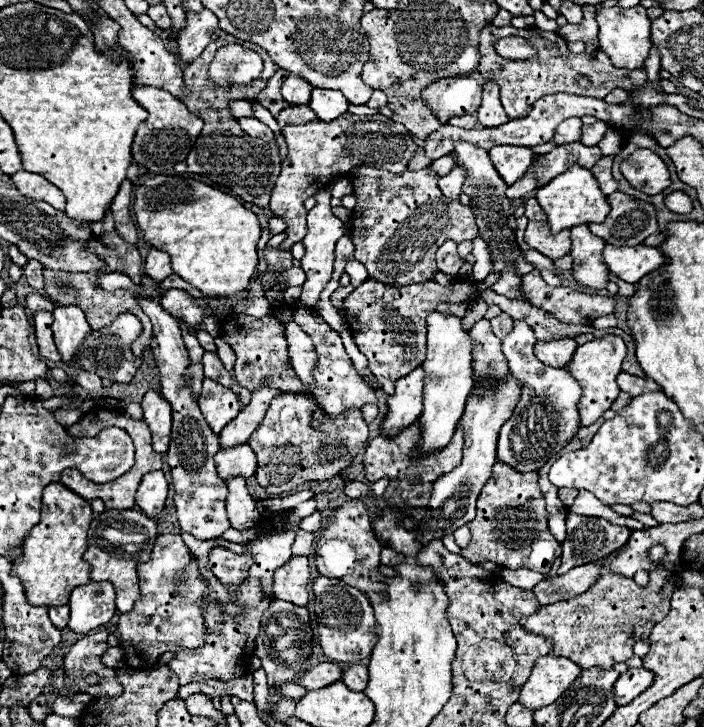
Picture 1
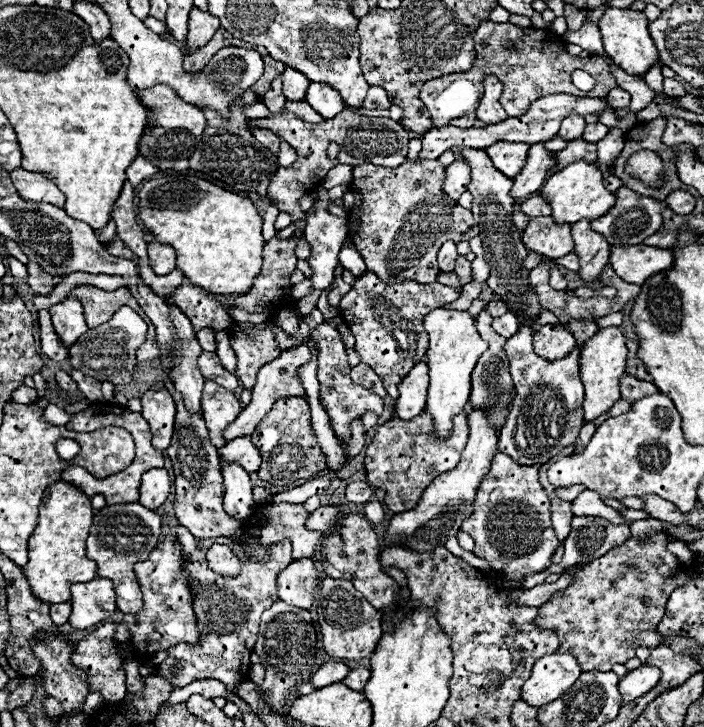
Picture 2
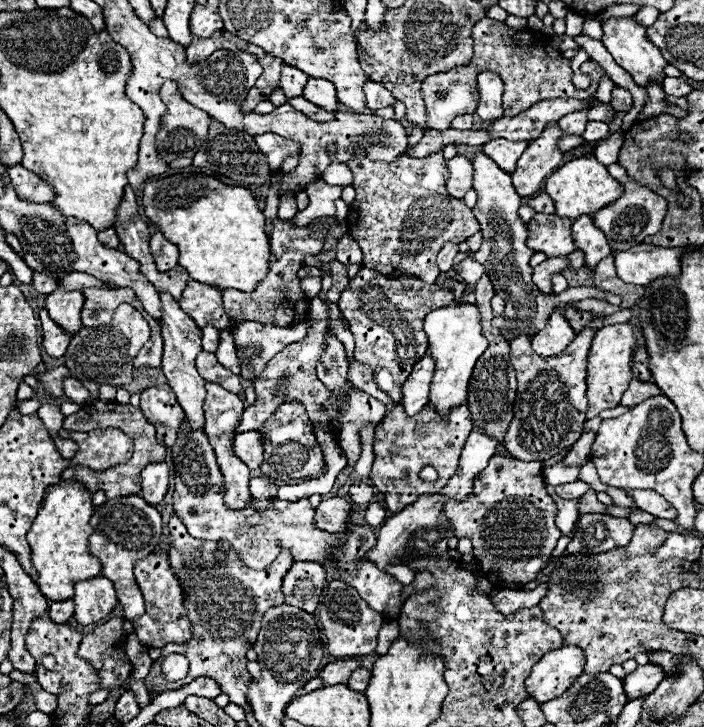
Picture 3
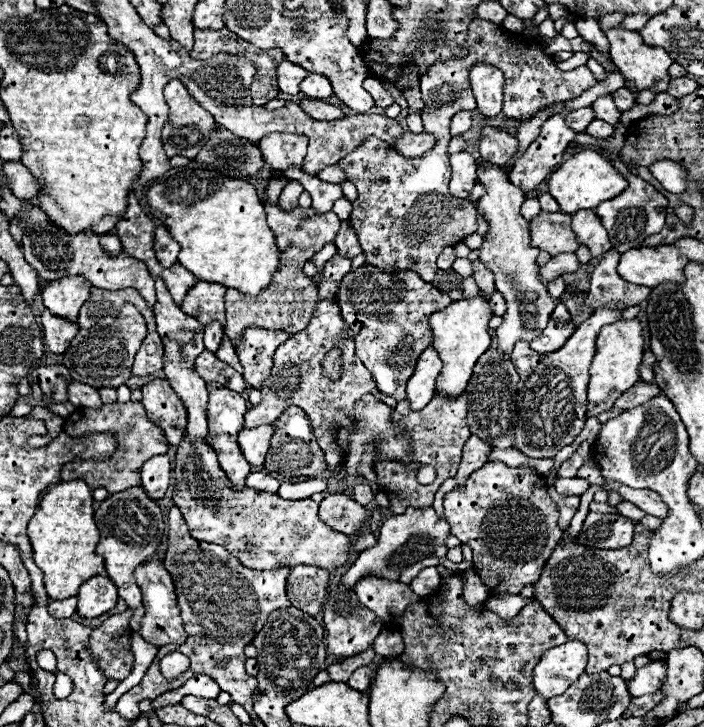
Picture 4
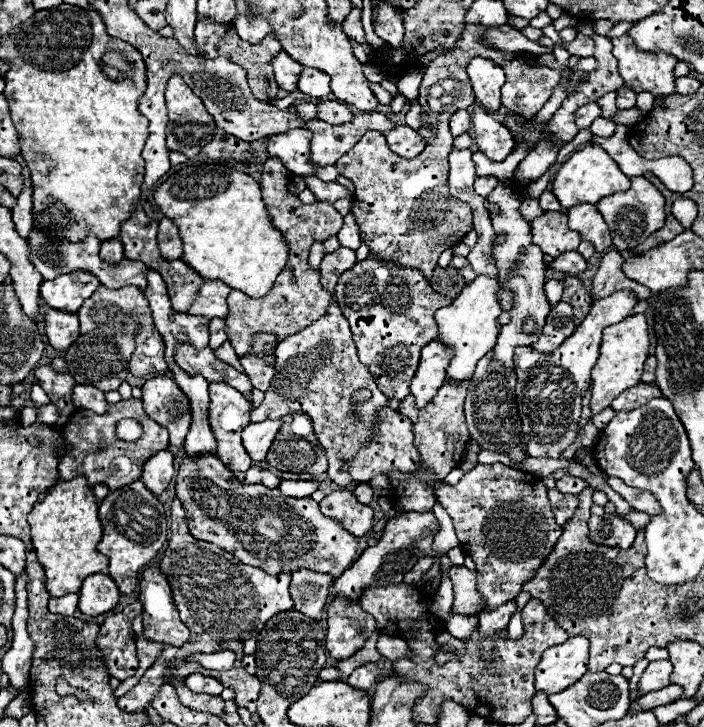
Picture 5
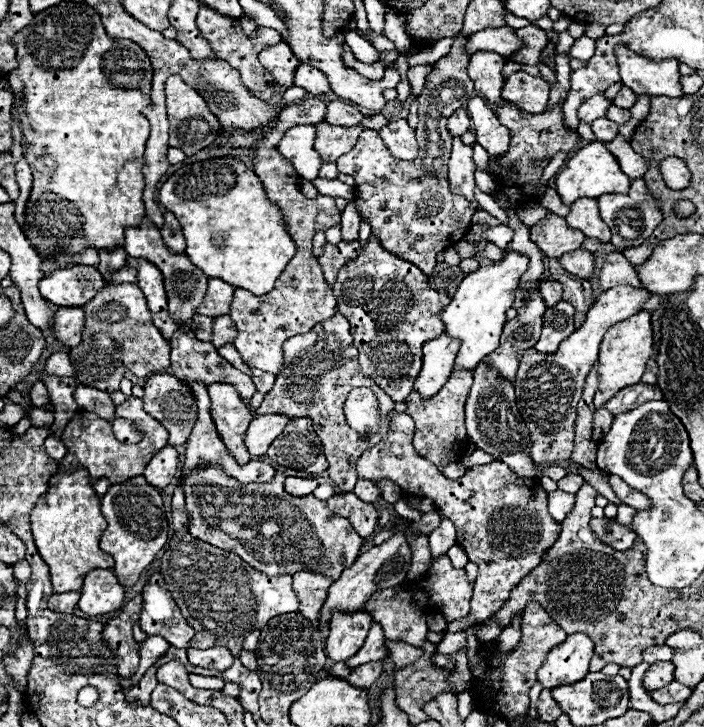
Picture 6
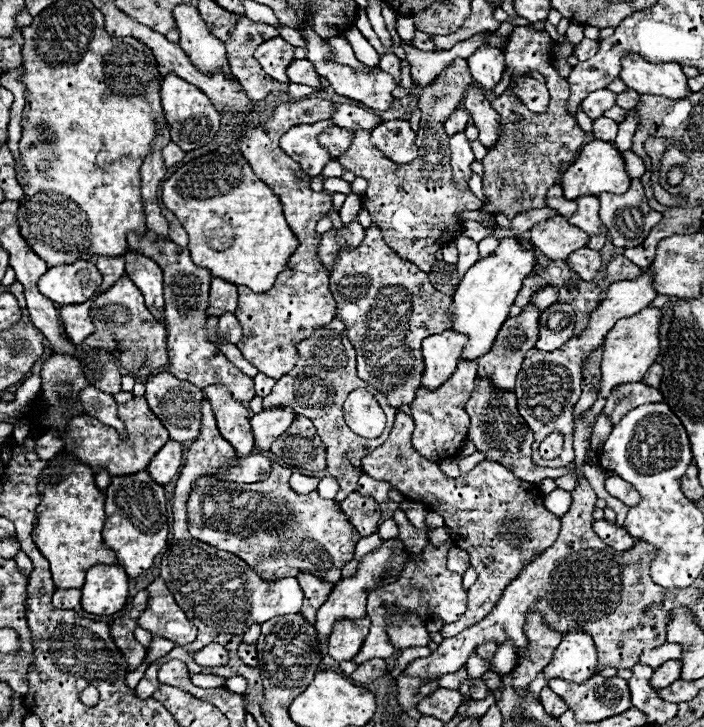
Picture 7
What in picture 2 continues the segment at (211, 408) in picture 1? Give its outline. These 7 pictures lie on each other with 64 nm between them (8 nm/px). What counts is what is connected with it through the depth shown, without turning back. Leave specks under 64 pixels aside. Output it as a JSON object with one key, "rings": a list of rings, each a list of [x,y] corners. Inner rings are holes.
{"rings":[[[208,380],[204,384],[204,394],[202,394],[202,416],[206,420],[206,426],[210,430],[212,442],[216,448],[222,448],[226,442],[222,438],[222,430],[236,420],[236,416],[242,412],[240,400],[236,398],[234,392],[220,388],[216,382]]]}

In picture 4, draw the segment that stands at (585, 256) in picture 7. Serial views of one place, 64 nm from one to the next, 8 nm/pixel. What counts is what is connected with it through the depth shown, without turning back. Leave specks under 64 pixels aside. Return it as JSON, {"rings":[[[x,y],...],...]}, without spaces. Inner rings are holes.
{"rings":[[[560,254],[560,256],[552,256],[544,266],[540,266],[540,282],[544,286],[548,286],[550,280],[554,280],[558,274],[564,272],[572,272],[578,270],[580,264],[576,260],[574,254]]]}

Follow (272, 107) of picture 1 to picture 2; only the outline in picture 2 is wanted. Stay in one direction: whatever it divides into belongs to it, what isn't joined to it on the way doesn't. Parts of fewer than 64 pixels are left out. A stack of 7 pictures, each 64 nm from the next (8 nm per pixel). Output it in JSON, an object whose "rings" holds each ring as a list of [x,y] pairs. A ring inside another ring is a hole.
{"rings":[[[278,76],[278,78],[272,82],[270,90],[262,96],[260,102],[264,102],[264,104],[270,108],[272,114],[278,114],[278,112],[284,108],[286,100],[284,100],[284,94],[282,94],[282,76]]]}

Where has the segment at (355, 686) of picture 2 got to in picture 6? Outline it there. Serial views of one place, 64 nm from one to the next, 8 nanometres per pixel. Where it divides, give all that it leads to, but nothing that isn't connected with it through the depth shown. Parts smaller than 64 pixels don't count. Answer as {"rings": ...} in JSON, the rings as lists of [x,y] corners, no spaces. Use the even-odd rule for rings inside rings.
{"rings":[[[368,662],[352,670],[352,674],[348,676],[348,682],[356,688],[370,688],[378,680],[380,672],[382,672],[382,662]]]}

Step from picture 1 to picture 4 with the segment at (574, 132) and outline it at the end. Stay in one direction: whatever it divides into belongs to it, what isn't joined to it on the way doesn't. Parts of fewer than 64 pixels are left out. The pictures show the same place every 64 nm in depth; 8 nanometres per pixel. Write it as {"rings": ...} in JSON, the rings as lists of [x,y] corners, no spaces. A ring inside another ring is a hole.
{"rings":[[[586,106],[586,108],[578,108],[578,110],[574,110],[574,112],[570,112],[566,118],[564,118],[564,122],[566,122],[566,126],[570,126],[574,132],[584,132],[584,128],[590,124],[594,120],[594,112],[592,112],[592,108],[590,106]]]}

